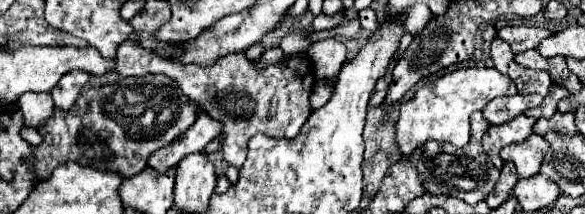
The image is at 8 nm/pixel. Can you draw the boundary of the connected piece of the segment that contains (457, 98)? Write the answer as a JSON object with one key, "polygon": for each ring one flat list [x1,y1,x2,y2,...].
{"polygon":[[466,68,454,70,432,84,422,86,412,100,400,104,400,118,396,122,396,142,402,154,410,154,414,148,428,140,450,142,464,146,470,140,470,114,482,110,490,100,498,96,518,94,516,82,510,76,500,74,496,68]]}

